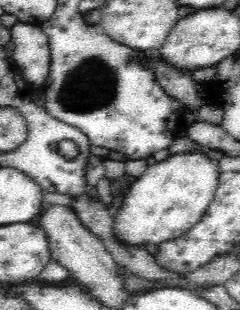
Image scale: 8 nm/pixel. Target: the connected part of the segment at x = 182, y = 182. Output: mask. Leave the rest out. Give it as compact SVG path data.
M198 152L169 156L148 167L140 177L133 179L123 196L122 206L112 216L113 239L121 247L142 249L183 237L197 222L214 199L220 171L218 162L212 162Z

